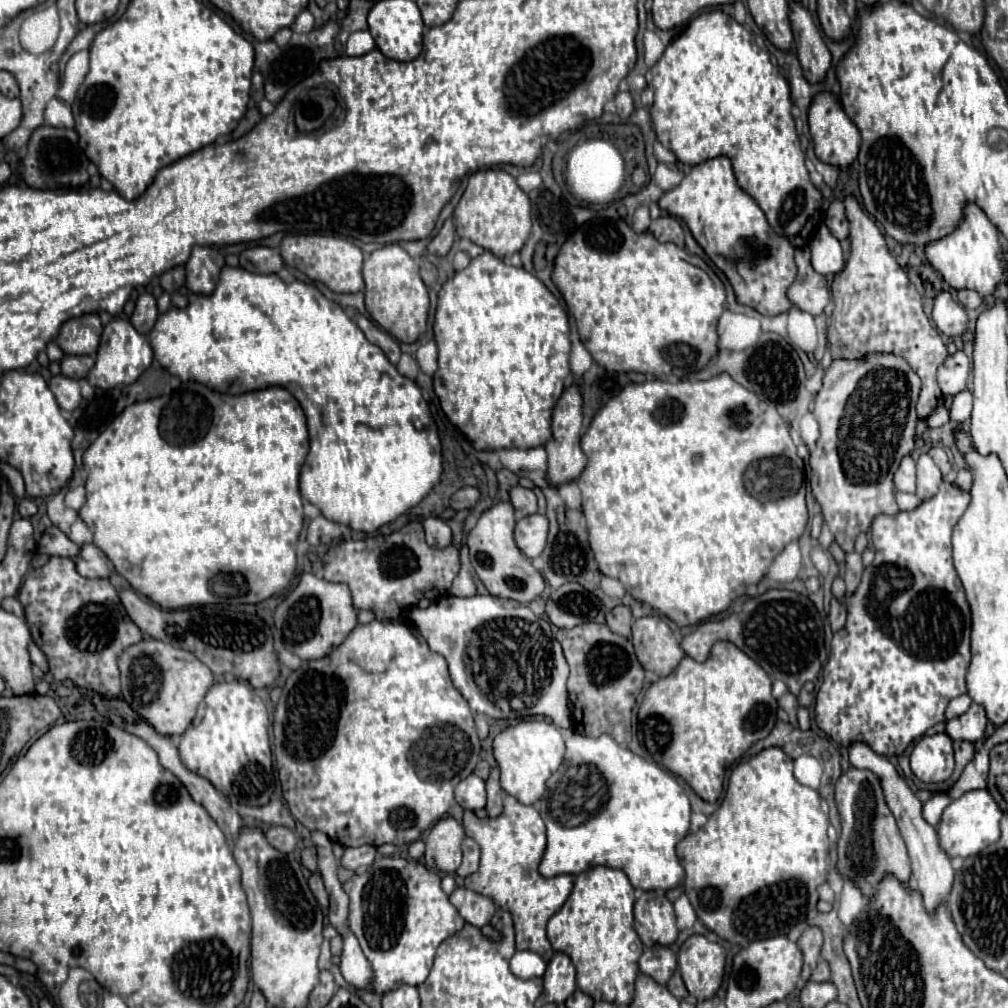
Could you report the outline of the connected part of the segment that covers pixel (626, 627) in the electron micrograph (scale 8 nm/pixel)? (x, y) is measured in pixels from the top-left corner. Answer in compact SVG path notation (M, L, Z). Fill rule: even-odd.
M617 606L607 614L607 626L615 634L621 634L625 638L631 638L631 622L633 622L633 616L627 606Z

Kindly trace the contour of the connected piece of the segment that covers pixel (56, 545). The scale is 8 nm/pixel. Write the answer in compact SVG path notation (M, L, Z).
M51 526L43 532L39 540L39 552L47 556L63 556L63 558L75 558L79 554L79 546L71 542L57 526Z

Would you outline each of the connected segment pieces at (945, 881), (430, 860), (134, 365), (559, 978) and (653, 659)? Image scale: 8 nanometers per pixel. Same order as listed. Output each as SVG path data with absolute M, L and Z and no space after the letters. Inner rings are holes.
M857 740L853 744L849 744L849 760L855 768L865 768L871 770L873 774L877 774L881 778L881 788L887 800L889 810L893 812L901 836L907 844L907 852L909 852L909 860L911 860L911 874L913 874L913 882L917 886L917 890L923 894L923 902L925 908L931 912L935 910L939 904L945 904L953 886L953 868L951 868L951 858L941 850L939 846L939 838L937 838L937 830L933 826L929 826L923 818L923 802L913 794L913 790L909 788L909 784L905 782L905 778L901 778L895 770L895 766L889 762L887 756L881 756L877 752L873 752L865 742Z
M441 818L429 832L425 844L425 866L445 874L455 874L461 866L461 842L465 838L463 826L455 818Z
M113 320L105 326L103 336L101 336L101 344L97 350L97 358L95 358L95 366L89 372L87 380L97 386L97 388L115 388L119 384L133 384L141 372L145 372L149 368L153 360L153 350L147 342L147 338L143 334L139 334L131 322L127 320Z
M557 952L547 964L543 980L545 980L545 988L535 1004L537 1006L543 1006L547 1002L563 1004L569 998L569 994L573 994L573 990L577 988L575 966L573 966L571 958L567 954Z
M645 616L633 622L633 646L641 666L659 678L669 676L685 656L671 628L657 616Z

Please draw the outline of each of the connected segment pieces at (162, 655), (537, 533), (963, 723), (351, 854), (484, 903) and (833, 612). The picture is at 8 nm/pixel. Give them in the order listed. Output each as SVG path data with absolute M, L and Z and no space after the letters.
M143 638L119 658L123 700L137 710L161 736L181 736L193 722L199 702L215 684L213 672L195 654L155 638Z
M531 514L517 522L515 526L515 542L525 556L535 560L547 542L549 520L541 514Z
M971 704L971 708L949 720L947 722L947 734L953 738L953 740L967 740L967 742L977 742L983 738L985 734L985 726L987 726L987 714L983 710L983 706L979 704Z
M357 846L357 848L345 848L345 854L341 858L341 864L349 870L357 870L357 866L369 866L377 856L375 846Z
M455 888L449 900L459 910L459 914L477 928L483 928L485 924L489 924L495 914L495 904L491 898L467 888Z
M833 600L831 602L831 610L829 610L829 622L831 622L831 630L833 632L837 632L837 630L841 630L845 626L845 616L847 616L845 606L839 604L837 600Z

